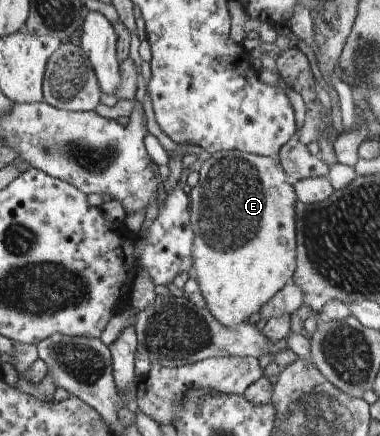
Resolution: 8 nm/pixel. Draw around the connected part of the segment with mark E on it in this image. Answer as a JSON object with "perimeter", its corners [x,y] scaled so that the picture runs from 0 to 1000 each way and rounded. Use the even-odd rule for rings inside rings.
{"perimeter":[[[576,346],[563,353],[539,356],[537,374],[526,388],[526,415],[513,429],[495,433],[500,454],[497,486],[500,507],[508,516],[511,548],[505,555],[505,615],[500,626],[524,654],[529,674],[542,693],[550,716],[597,752],[618,752],[626,743],[653,734],[661,720],[684,716],[684,706],[724,679],[761,644],[768,642],[779,617],[779,463],[784,461],[774,424],[761,415],[747,385],[732,362],[700,360],[634,346]]]}

